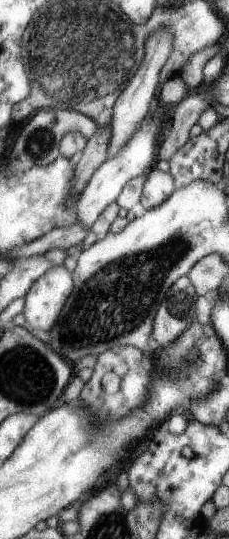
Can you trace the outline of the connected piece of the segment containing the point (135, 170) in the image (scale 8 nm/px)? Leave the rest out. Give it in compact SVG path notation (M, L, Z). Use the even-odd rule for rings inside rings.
M156 99L152 105L150 111L146 113L142 125L138 125L138 129L134 129L134 135L126 141L126 145L122 145L122 149L118 149L118 153L114 153L114 157L108 157L96 171L94 175L90 177L90 181L82 194L78 199L78 220L84 225L84 227L92 227L98 220L100 213L110 205L115 203L118 199L122 189L128 184L128 181L140 179L142 176L146 176L152 168L157 164L157 153L160 144L168 134L165 126L169 125L172 121L172 112L168 111L162 101Z

